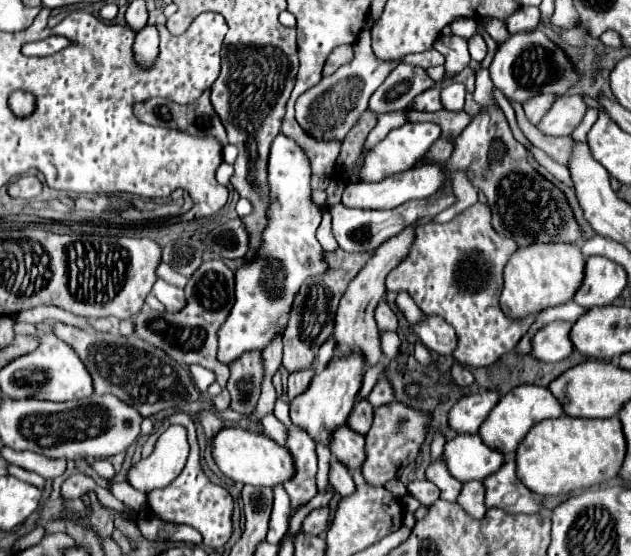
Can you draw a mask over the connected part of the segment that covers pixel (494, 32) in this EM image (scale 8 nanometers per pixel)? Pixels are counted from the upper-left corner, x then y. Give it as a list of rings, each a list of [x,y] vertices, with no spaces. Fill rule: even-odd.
[[[483,19],[483,21],[485,21],[485,27],[487,27],[489,35],[491,35],[497,43],[509,39],[509,31],[507,31],[505,21],[499,21],[499,19]]]

